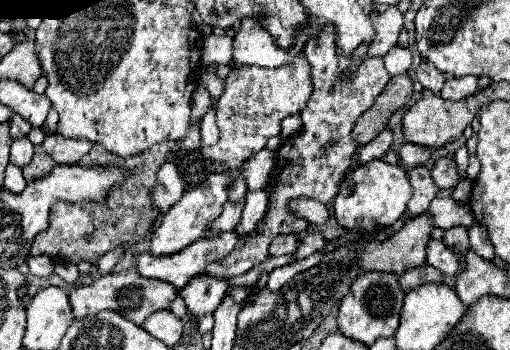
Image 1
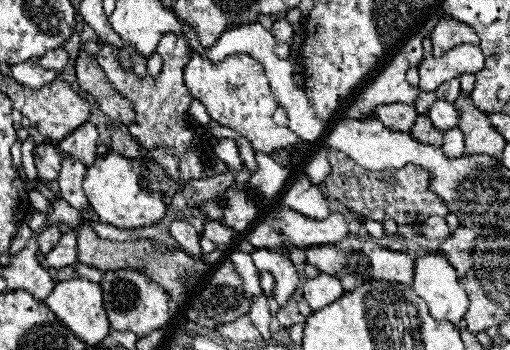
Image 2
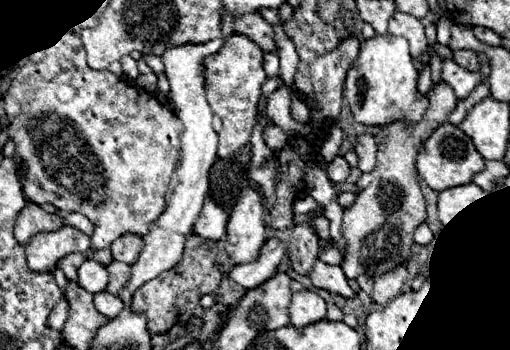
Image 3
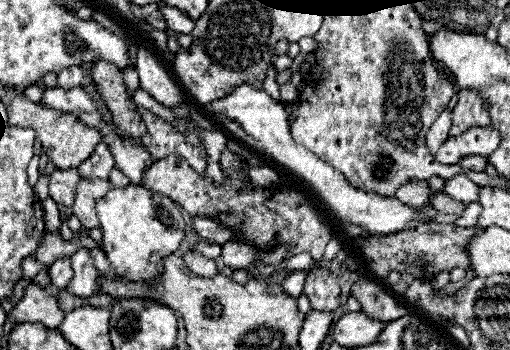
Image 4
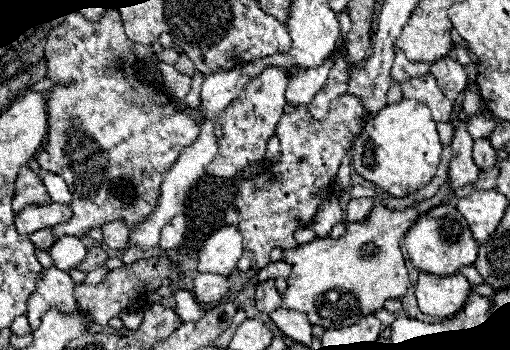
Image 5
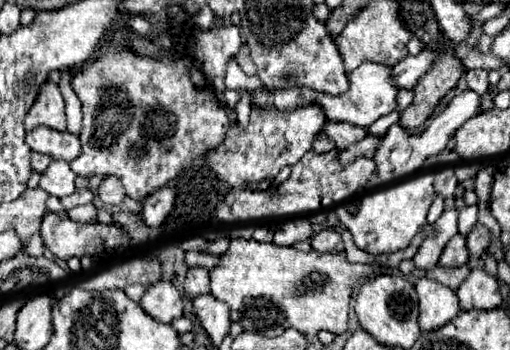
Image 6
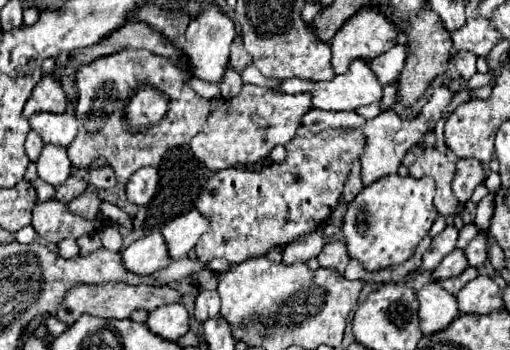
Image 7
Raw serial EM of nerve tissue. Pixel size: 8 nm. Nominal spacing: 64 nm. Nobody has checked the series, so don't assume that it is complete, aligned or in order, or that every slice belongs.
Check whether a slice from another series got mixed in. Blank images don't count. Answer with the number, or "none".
none

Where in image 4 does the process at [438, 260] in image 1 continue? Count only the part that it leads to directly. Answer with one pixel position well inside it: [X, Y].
[85, 279]

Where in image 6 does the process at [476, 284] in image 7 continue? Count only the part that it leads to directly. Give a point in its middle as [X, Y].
[480, 292]

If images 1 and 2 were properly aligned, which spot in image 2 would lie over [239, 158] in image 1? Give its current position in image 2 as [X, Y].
[257, 143]

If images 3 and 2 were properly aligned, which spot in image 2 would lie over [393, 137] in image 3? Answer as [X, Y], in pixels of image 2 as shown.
[158, 249]

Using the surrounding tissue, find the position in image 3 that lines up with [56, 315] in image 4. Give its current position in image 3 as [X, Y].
[500, 95]

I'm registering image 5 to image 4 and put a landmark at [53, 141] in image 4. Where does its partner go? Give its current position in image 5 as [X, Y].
[434, 29]

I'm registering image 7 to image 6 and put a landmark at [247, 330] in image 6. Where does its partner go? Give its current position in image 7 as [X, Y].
[252, 345]

